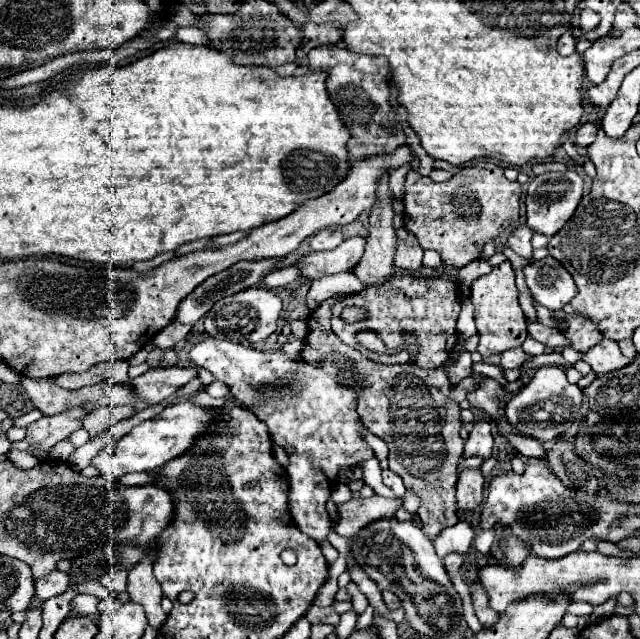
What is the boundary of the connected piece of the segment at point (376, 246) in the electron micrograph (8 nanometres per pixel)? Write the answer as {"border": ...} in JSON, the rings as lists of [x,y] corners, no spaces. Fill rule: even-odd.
{"border":[[[388,177],[380,183],[380,205],[370,213],[370,235],[368,235],[368,249],[362,261],[356,265],[354,275],[366,285],[382,285],[384,281],[392,279],[396,273],[394,267],[394,253],[396,253],[396,231],[392,225],[392,207],[388,205],[388,197],[392,191],[388,189]]]}

